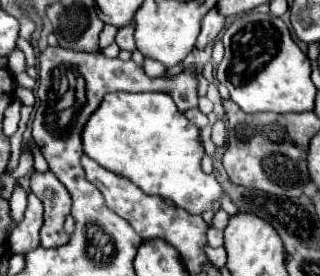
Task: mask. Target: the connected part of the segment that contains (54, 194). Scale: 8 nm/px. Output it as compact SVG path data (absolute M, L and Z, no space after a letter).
M34 173L30 179L32 193L44 203L44 225L40 231L42 247L62 247L70 241L64 231L64 219L70 213L72 199L68 189L54 177L54 173Z

